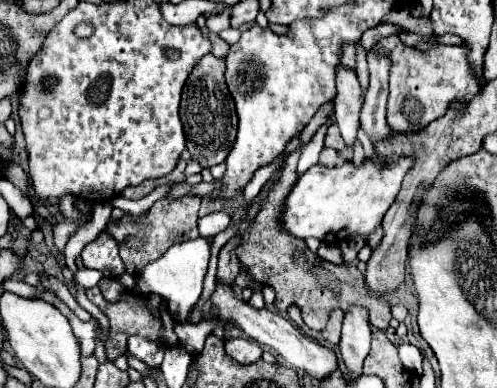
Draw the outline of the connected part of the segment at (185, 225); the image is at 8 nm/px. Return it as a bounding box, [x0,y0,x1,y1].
[105,196,201,264]

